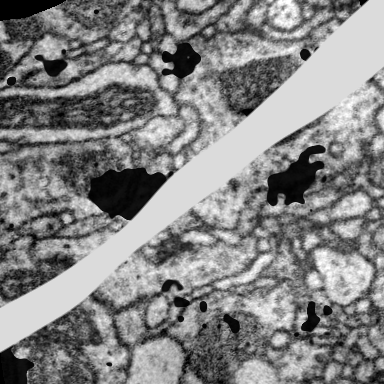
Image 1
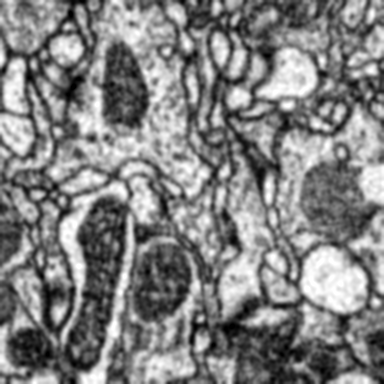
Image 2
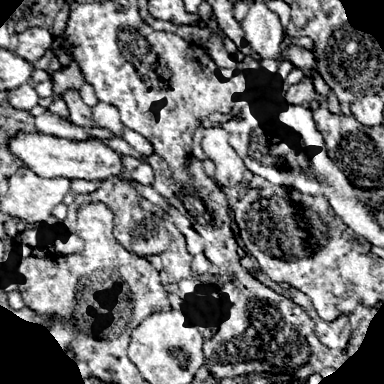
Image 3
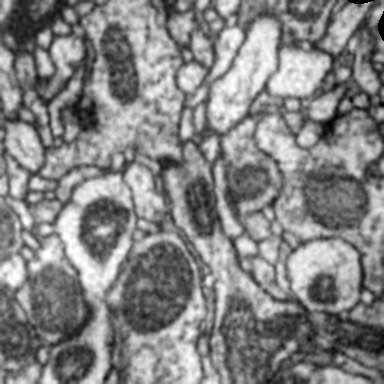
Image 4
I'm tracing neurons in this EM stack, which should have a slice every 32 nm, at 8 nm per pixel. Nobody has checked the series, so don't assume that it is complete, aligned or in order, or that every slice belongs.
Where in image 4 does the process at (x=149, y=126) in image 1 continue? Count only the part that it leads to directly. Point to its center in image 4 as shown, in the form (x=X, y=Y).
(x=151, y=207)

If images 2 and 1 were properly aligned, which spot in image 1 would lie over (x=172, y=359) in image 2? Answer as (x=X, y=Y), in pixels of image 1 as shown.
(x=16, y=202)

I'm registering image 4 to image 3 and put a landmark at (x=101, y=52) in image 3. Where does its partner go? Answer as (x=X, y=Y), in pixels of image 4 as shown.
(x=144, y=33)

